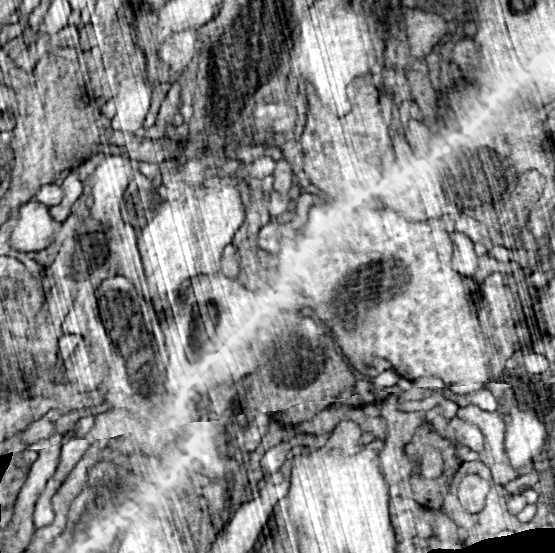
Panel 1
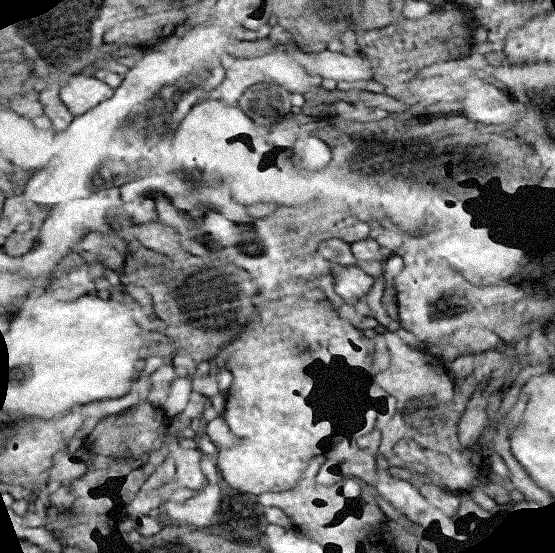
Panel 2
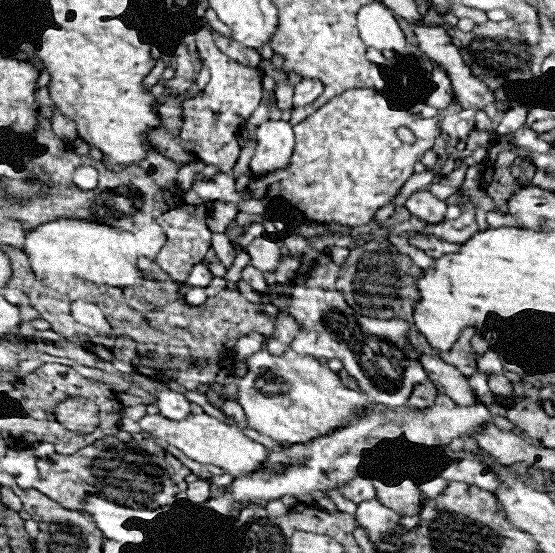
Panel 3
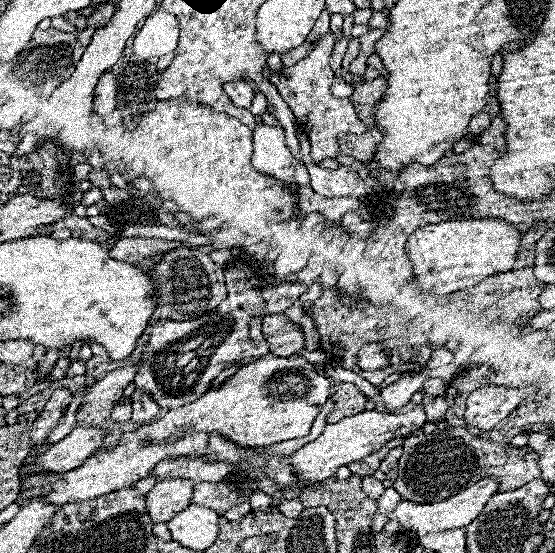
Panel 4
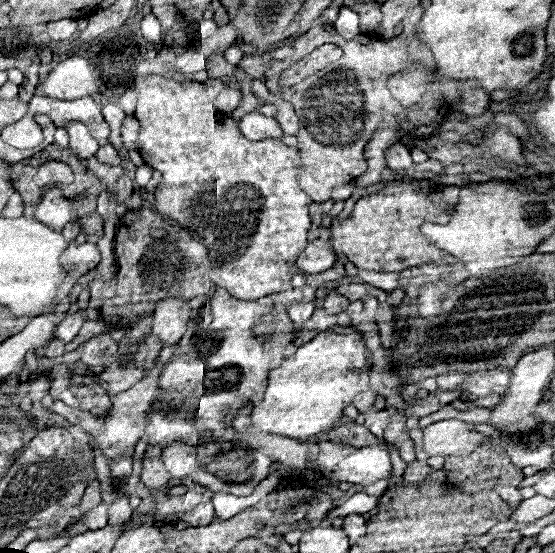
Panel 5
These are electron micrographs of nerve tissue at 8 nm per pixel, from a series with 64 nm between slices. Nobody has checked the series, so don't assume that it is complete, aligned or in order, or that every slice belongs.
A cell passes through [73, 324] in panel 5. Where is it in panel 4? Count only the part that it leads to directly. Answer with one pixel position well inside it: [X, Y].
[14, 353]

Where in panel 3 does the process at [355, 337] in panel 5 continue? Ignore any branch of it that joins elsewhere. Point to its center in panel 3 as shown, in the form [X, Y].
[290, 397]

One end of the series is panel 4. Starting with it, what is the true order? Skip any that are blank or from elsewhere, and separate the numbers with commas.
4, 3, 2, 1, 5

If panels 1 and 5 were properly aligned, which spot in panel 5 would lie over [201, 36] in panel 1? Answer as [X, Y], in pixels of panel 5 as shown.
[505, 366]

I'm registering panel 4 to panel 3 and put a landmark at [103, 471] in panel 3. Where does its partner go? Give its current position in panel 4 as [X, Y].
[464, 464]

